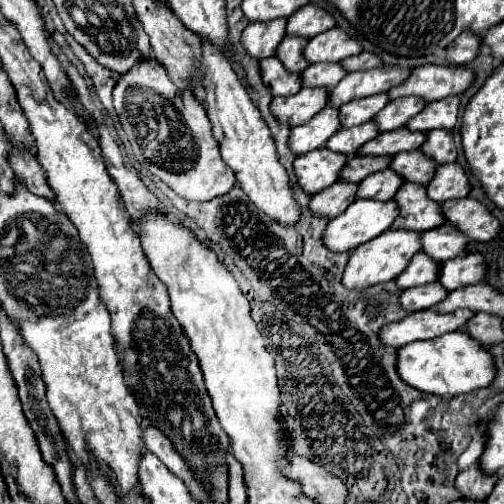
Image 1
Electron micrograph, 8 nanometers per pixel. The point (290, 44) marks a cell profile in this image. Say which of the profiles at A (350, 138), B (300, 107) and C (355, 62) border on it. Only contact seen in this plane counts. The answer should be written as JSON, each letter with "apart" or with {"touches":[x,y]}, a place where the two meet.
{"A":"apart","B":"apart","C":"apart"}

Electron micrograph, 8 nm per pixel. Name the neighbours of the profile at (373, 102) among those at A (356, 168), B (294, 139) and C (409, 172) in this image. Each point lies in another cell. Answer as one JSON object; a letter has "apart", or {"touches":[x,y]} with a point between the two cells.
{"A":"apart","B":{"touches":[338,118]},"C":"apart"}

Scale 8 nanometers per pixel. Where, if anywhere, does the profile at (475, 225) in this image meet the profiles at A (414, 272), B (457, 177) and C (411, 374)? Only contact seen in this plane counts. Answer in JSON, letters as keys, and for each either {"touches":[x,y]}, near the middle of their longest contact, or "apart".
{"A":"apart","B":{"touches":[453,198]},"C":"apart"}

